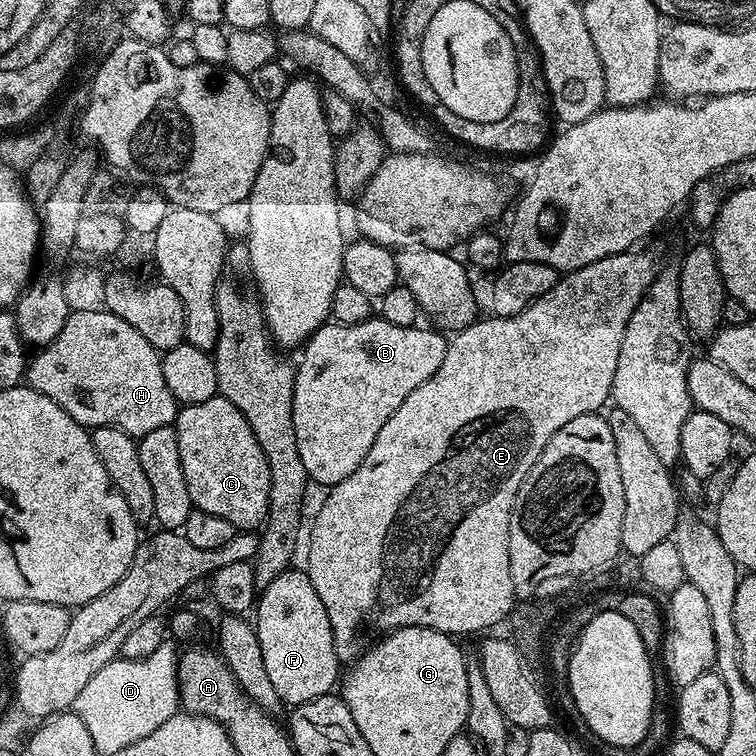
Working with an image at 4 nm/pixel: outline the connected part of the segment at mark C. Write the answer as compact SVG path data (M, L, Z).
M215 395L201 404L185 404L176 413L174 427L178 434L178 454L182 458L182 474L186 474L186 490L190 490L190 502L197 512L226 518L237 530L256 530L268 515L270 498L270 466L266 466L266 454L250 430L250 422L238 414L225 396Z

